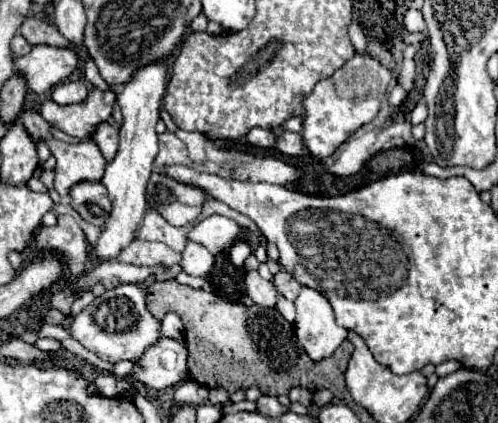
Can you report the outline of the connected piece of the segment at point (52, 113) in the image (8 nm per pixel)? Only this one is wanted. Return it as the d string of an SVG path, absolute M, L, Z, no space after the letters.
M88 90L88 98L72 106L56 106L56 102L46 100L40 106L40 114L48 124L60 128L62 132L76 138L90 138L100 122L108 122L114 110L114 90Z

